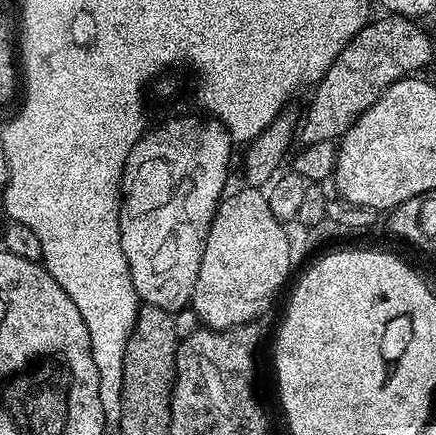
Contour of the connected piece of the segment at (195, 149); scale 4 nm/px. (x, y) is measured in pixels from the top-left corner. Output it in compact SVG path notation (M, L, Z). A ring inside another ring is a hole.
M211 118L207 123L195 120L166 122L166 128L132 146L122 175L118 225L120 246L128 262L132 286L143 305L151 304L175 314L193 301L196 274L200 274L200 258L204 258L204 242L227 191L230 147L230 132L217 118Z

